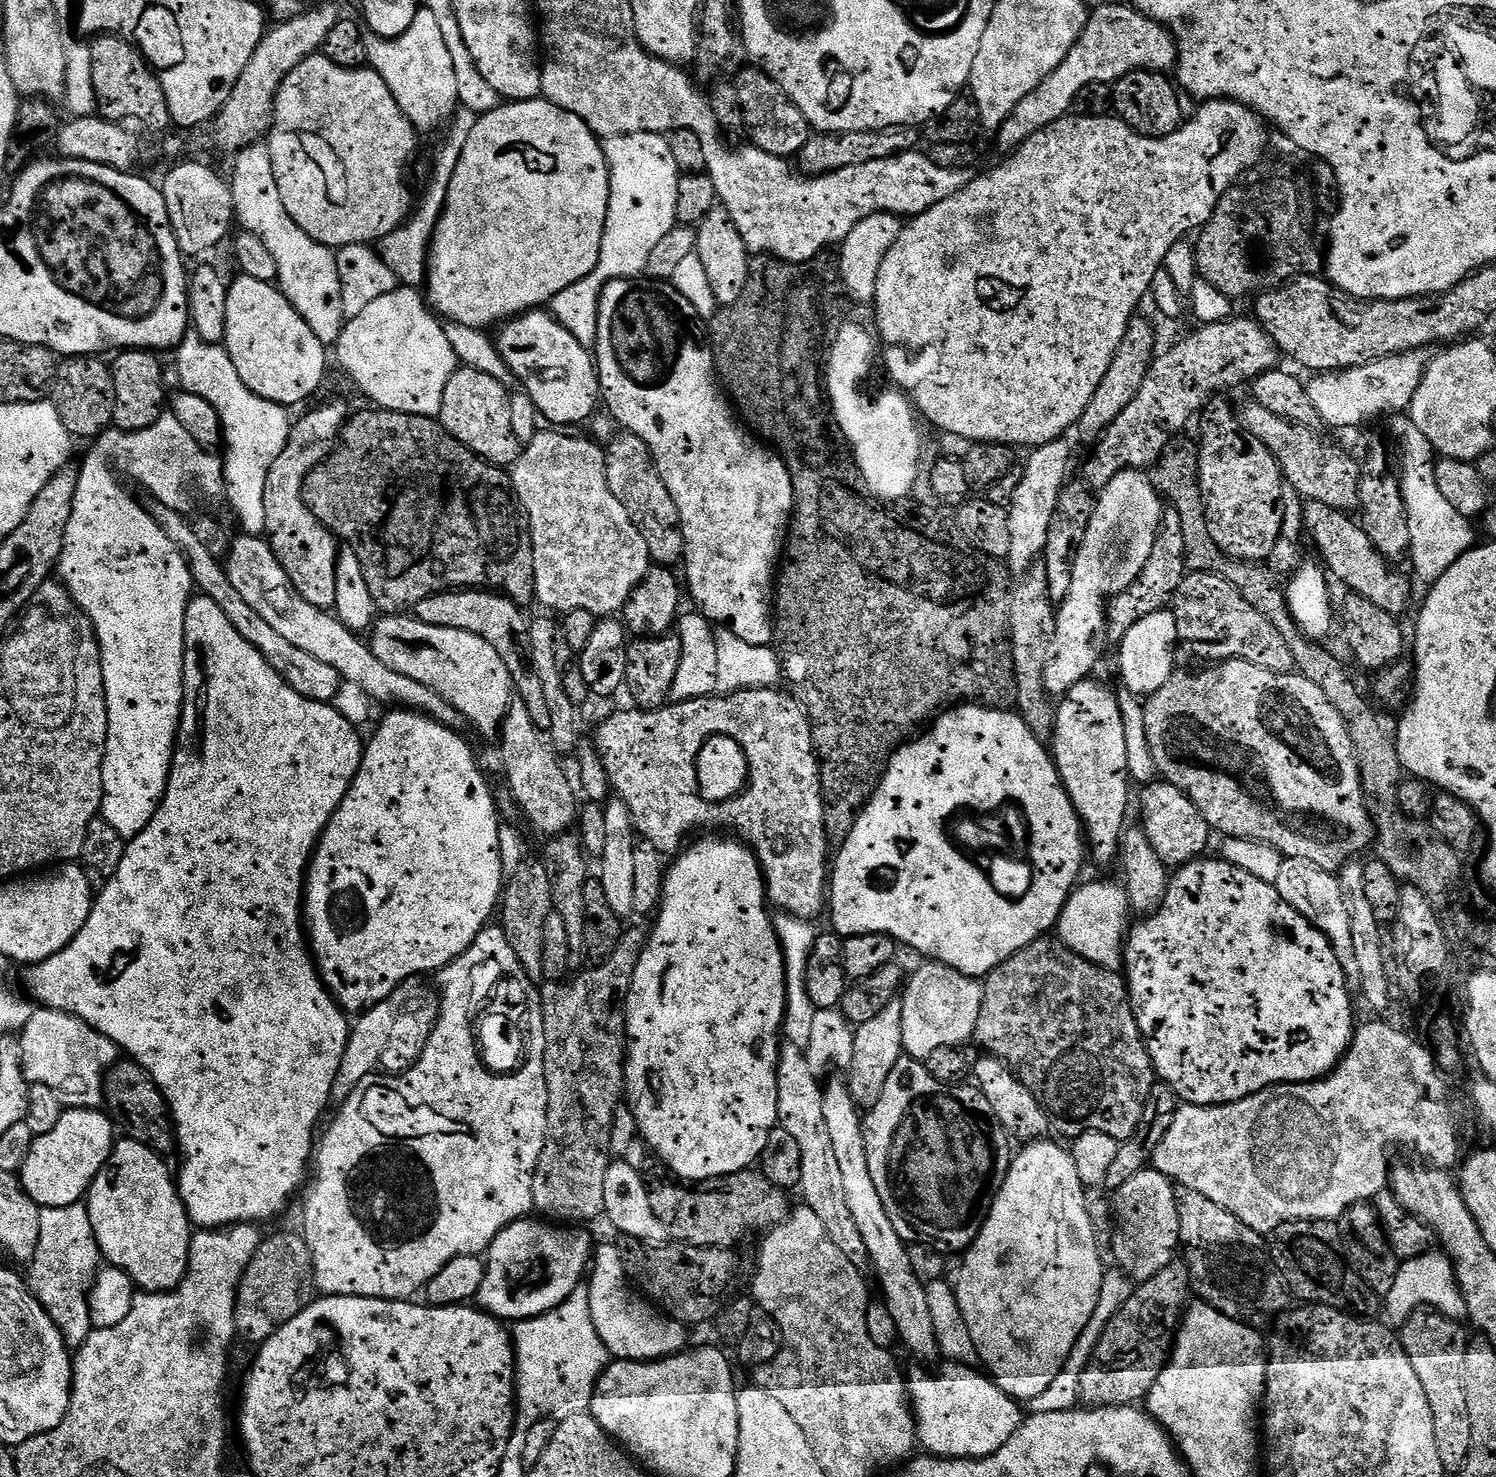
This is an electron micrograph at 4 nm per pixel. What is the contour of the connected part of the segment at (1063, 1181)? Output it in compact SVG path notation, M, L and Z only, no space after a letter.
M1045 1138L1033 1143L1023 1145L1013 1155L1012 1165L1008 1167L1006 1182L1000 1187L1000 1192L994 1198L991 1210L988 1211L986 1222L982 1230L969 1248L963 1253L964 1265L960 1268L960 1277L954 1280L958 1306L962 1310L962 1318L966 1318L966 1326L970 1330L970 1338L976 1347L979 1363L986 1369L987 1375L995 1380L996 1385L1006 1395L1011 1396L1017 1402L1031 1402L1038 1398L1038 1394L1050 1390L1050 1382L1058 1378L1058 1374L1064 1368L1064 1363L1070 1358L1082 1330L1090 1322L1094 1314L1094 1306L1098 1306L1098 1298L1102 1290L1102 1282L1106 1265L1100 1261L1100 1248L1096 1245L1096 1228L1092 1225L1092 1216L1088 1213L1088 1200L1082 1178L1078 1178L1078 1169L1074 1167L1074 1158L1067 1147L1059 1148L1051 1144L1051 1139Z

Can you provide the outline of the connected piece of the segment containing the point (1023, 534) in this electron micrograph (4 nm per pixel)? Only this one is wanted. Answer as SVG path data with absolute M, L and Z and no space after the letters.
M1061 438L1031 449L1027 456L1028 464L1023 465L1022 482L1018 490L1014 490L1012 503L1007 505L1010 518L1010 554L1006 564L1016 574L1027 572L1037 558L1043 557L1046 538L1050 534L1050 518L1054 518L1060 489L1069 483L1068 471L1072 468L1076 448L1068 438Z

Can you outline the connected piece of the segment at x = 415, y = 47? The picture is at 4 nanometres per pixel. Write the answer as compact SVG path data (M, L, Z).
M421 7L407 33L397 38L382 38L369 33L366 40L369 67L380 73L394 94L394 102L415 126L417 133L443 129L454 115L454 93L458 90L458 78L454 78L454 62L450 62L450 50L442 38L438 18L430 9Z

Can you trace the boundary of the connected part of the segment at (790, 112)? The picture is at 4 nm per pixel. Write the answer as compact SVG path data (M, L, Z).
M755 66L741 67L734 77L734 85L738 90L739 105L742 106L742 118L747 128L746 136L757 148L766 150L766 154L774 154L785 158L799 157L800 151L810 142L814 135L812 121L804 117L794 102L766 74Z

